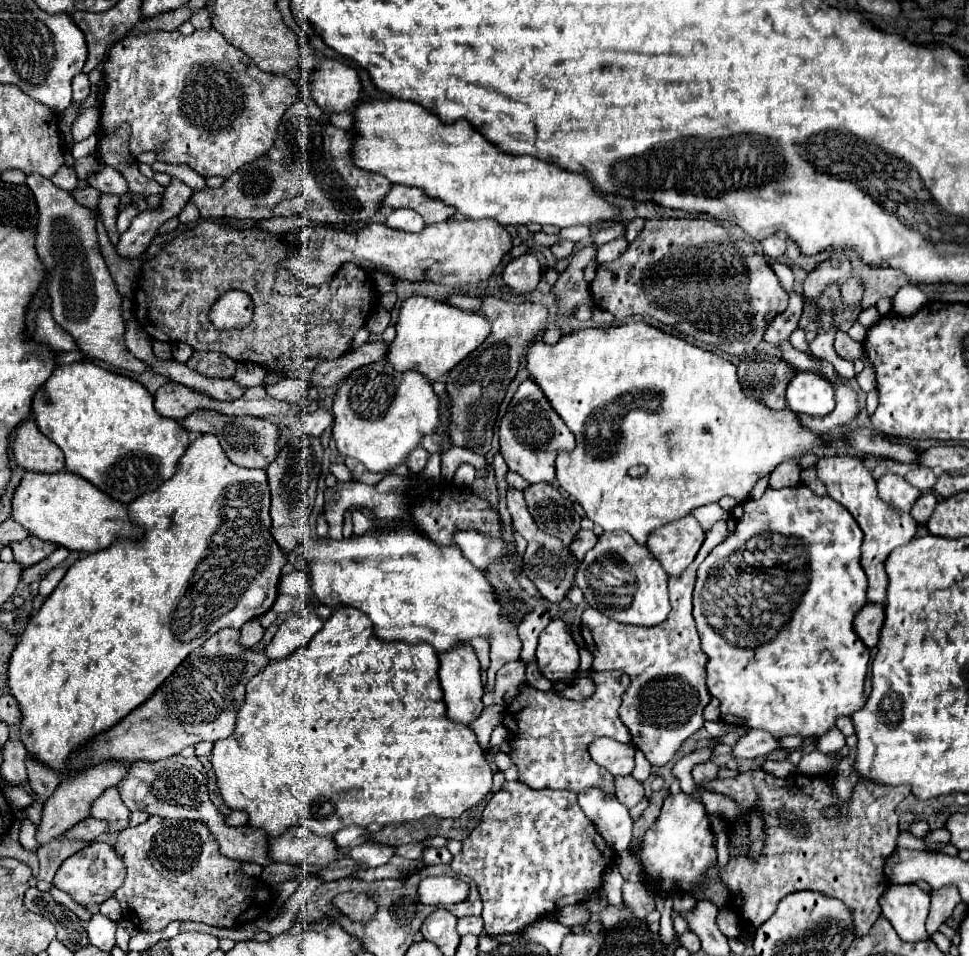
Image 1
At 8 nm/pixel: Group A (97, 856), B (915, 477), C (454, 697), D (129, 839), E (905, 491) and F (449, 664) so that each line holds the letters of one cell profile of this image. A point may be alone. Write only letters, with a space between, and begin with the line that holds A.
A
B
C F
D
E

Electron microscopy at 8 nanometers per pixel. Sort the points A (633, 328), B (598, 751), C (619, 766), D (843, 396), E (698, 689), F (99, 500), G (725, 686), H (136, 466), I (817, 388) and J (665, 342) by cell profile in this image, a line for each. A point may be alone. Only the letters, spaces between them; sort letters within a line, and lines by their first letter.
A J
B C
D
E
F
G
H
I

